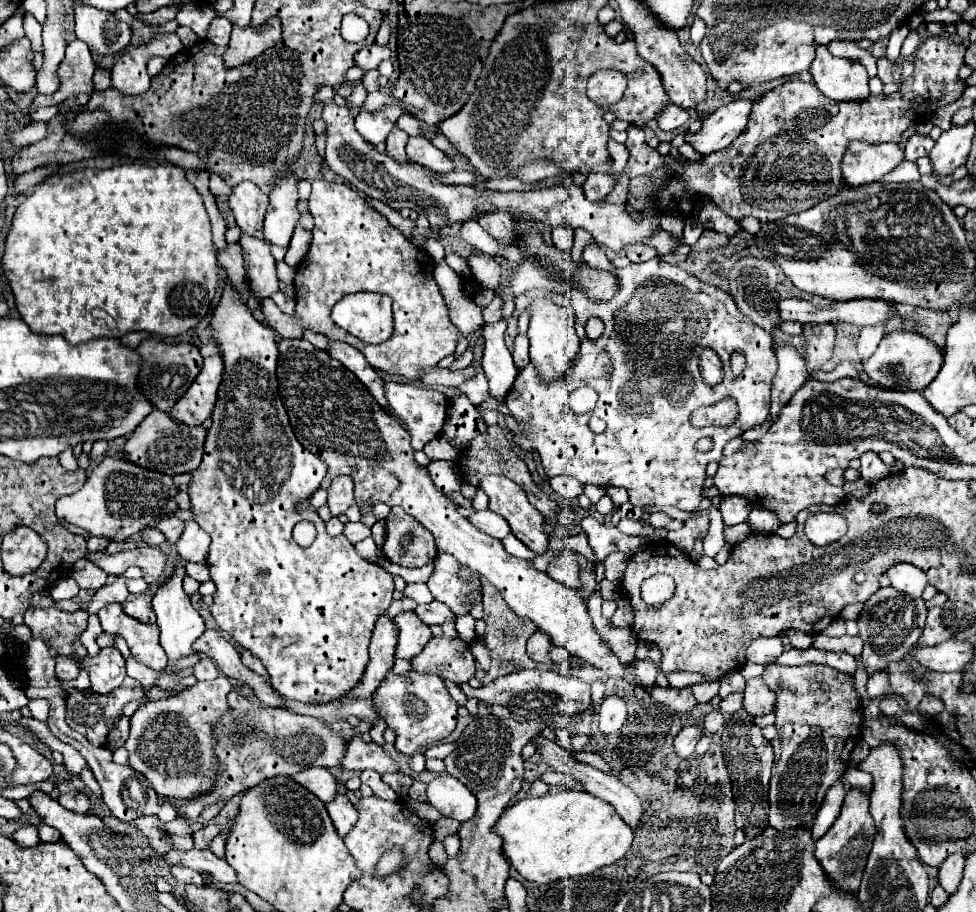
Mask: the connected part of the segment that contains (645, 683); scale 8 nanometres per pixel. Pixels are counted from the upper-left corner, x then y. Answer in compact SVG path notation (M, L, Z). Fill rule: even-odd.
M638 660L634 672L636 672L636 676L640 678L642 688L650 688L650 686L656 684L656 674L658 674L658 670L656 670L656 666L654 666L652 662L640 662L640 660Z

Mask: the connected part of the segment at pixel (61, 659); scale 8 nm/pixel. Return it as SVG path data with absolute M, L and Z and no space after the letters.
M56 656L56 676L58 676L58 680L62 680L62 682L76 680L78 672L80 670L76 668L74 660L68 660L66 656Z

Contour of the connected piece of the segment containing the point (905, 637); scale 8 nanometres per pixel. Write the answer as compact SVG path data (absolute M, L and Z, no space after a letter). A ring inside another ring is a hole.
M892 586L880 588L864 606L858 622L860 638L864 640L864 650L860 660L866 668L866 674L872 676L874 672L886 668L892 660L902 660L908 654L908 648L918 642L922 628L926 624L926 604L924 600L902 600L902 594L896 592Z

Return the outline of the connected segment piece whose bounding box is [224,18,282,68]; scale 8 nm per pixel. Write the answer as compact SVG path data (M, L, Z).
M272 18L268 24L264 24L264 28L234 26L228 50L224 54L224 66L238 68L238 66L250 64L264 50L272 48L272 44L276 44L280 38L282 38L282 30L280 30L280 22L276 18Z

